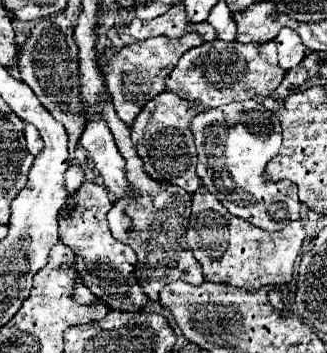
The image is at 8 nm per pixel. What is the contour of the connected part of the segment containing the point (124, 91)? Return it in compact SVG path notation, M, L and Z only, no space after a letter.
M185 33L181 39L177 37L149 37L137 43L131 43L127 47L123 47L119 53L115 53L111 59L107 59L105 65L105 83L107 89L111 93L111 101L115 105L115 113L117 117L125 123L131 125L135 121L135 117L141 113L143 105L147 101L151 101L155 95L159 95L161 91L165 91L165 75L171 73L171 69L177 65L179 57L191 49L203 43L203 37L199 37L199 33Z

